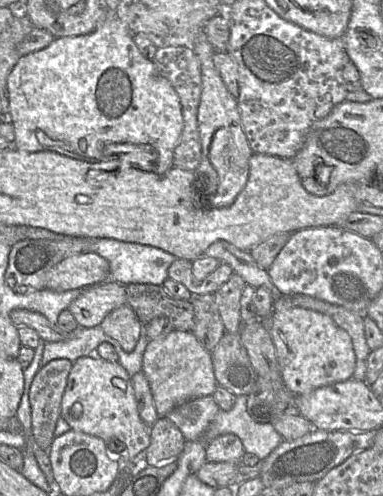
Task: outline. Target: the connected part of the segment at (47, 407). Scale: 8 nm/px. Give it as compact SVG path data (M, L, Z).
M53 359L35 374L29 389L32 436L37 445L50 451L56 421L61 417L61 401L73 362Z

